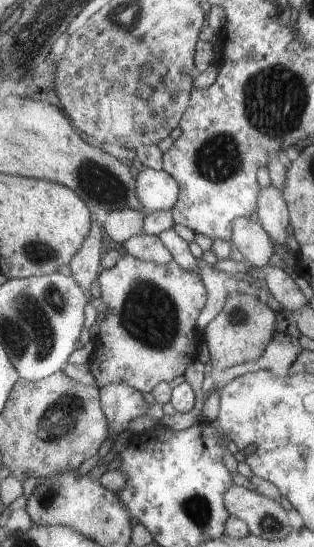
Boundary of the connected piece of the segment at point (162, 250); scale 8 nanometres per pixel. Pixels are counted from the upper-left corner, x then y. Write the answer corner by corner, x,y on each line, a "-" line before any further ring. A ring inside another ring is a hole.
134,235
122,244
121,248
123,252
143,261
163,265
173,260
172,254
159,235

